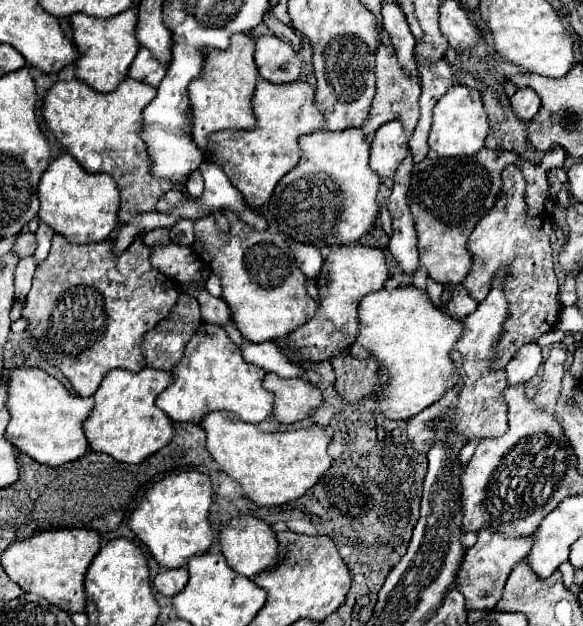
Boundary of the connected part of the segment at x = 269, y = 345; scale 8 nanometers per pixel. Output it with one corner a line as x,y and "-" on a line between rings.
226,328
228,336
234,340
234,344
238,344
238,348
242,350
242,356
246,362
256,364
260,368
264,368
266,372
274,372
282,378
298,378
304,376
304,368
296,362
292,362
284,350
276,344
276,342
248,342
238,328

